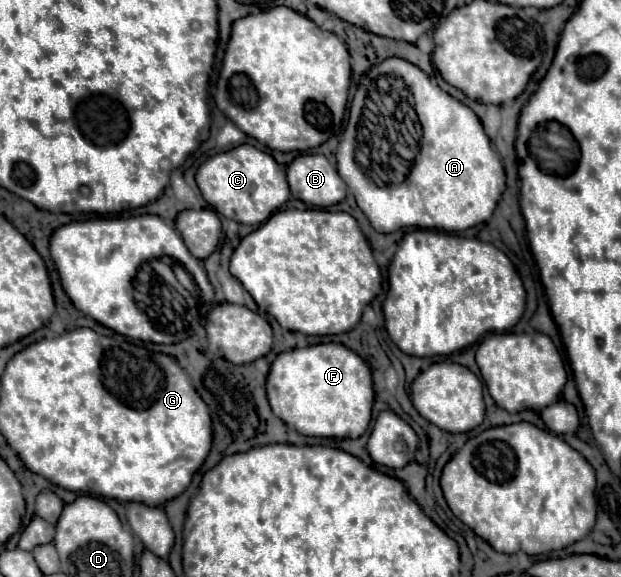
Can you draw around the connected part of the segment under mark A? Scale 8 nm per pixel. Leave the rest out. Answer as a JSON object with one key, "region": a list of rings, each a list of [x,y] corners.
{"region":[[[391,57],[391,59],[383,61],[381,65],[373,67],[369,73],[365,73],[361,77],[361,85],[359,85],[355,97],[353,97],[353,103],[351,103],[347,131],[343,133],[343,139],[341,139],[339,149],[337,149],[337,171],[343,177],[343,181],[347,181],[349,189],[353,191],[359,209],[367,215],[367,219],[371,221],[373,229],[379,231],[379,233],[391,233],[391,231],[397,231],[397,229],[403,229],[403,227],[441,229],[441,231],[447,231],[447,233],[465,231],[469,227],[485,223],[493,215],[493,209],[495,209],[501,193],[505,191],[505,169],[503,169],[503,163],[499,159],[499,153],[493,149],[489,137],[485,135],[483,125],[477,119],[477,115],[469,107],[465,107],[461,101],[457,101],[451,95],[447,95],[445,91],[441,91],[437,87],[437,83],[431,77],[427,77],[419,67],[407,63],[407,61],[399,59],[399,57]]]}

